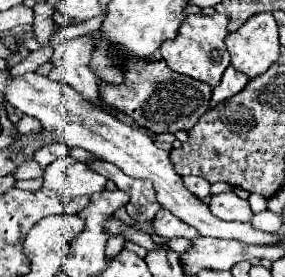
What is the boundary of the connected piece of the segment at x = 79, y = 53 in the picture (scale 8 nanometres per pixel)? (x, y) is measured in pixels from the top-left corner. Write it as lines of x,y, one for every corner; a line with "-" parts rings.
79,36
75,40
63,40
53,52
53,70
49,72
51,80
65,82
73,90
77,90
83,100
93,104
99,102
97,80
89,70
89,58
93,52
93,40
89,36

